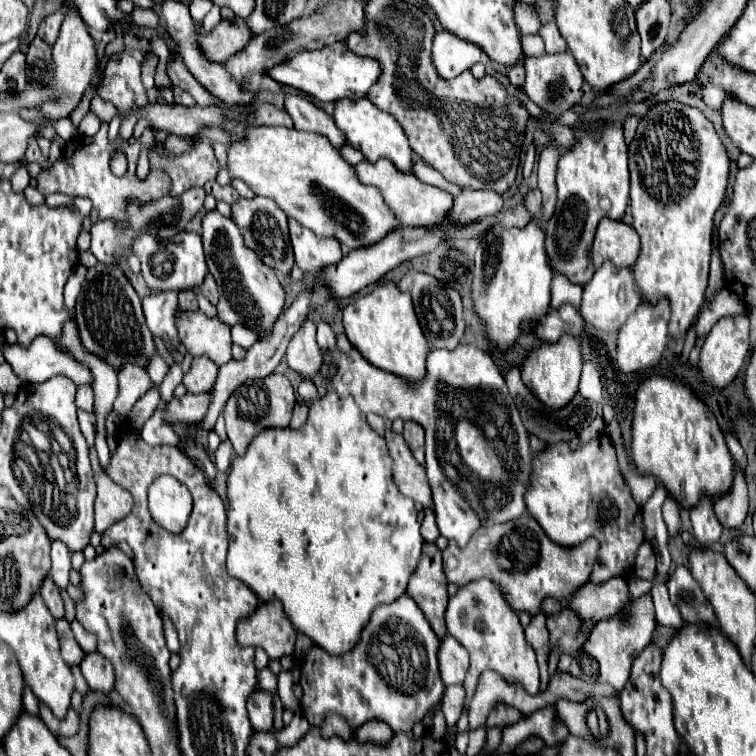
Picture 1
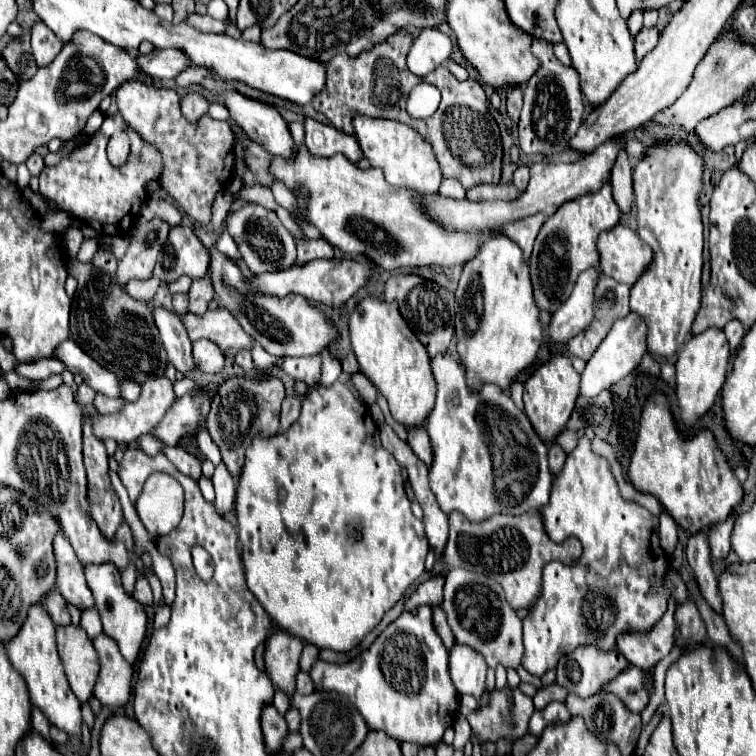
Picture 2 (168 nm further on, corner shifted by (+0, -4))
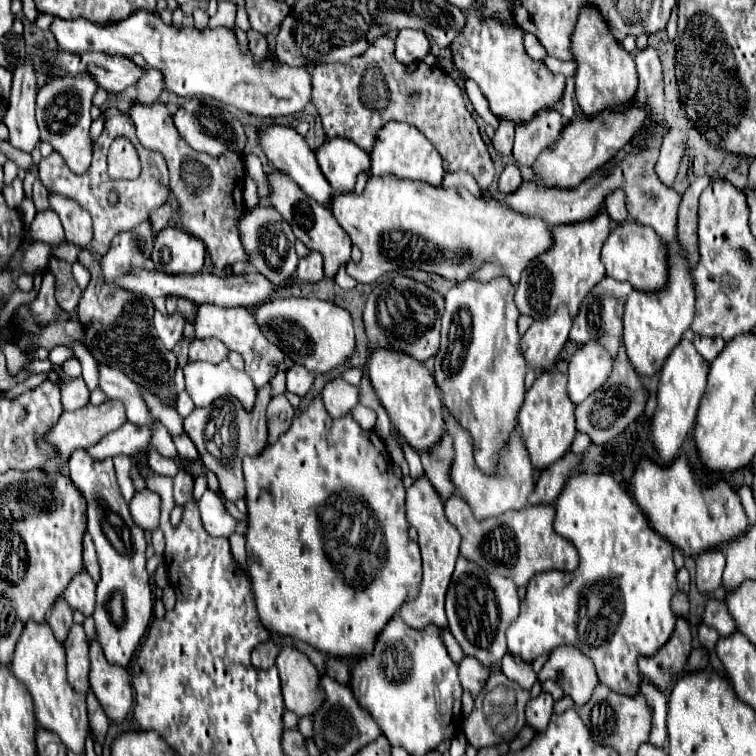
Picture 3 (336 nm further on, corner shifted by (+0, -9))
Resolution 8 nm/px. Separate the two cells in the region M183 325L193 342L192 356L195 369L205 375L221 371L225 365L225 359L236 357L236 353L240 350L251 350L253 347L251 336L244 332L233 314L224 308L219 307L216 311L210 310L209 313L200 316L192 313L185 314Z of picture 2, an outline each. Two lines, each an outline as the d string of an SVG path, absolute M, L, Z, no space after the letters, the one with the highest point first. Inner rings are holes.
M224 308L210 310L205 315L197 316L188 313L183 316L183 325L193 343L200 339L208 339L219 346L225 359L236 357L236 353L242 349L251 350L253 339L244 332L231 312Z
M200 339L193 343L192 356L195 369L205 375L217 373L225 365L224 353L215 342L208 339Z

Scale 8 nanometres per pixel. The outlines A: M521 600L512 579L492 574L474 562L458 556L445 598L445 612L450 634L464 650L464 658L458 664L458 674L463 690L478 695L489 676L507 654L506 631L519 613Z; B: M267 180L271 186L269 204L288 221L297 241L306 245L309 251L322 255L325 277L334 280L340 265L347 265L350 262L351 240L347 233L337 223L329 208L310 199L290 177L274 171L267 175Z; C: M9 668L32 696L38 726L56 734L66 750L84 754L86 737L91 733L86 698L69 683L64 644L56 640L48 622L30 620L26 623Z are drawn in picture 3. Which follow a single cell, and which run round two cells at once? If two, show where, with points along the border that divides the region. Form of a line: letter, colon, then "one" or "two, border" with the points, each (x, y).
A: two, border (465, 656), (470, 655), (484, 665), (495, 667)
B: one
C: one

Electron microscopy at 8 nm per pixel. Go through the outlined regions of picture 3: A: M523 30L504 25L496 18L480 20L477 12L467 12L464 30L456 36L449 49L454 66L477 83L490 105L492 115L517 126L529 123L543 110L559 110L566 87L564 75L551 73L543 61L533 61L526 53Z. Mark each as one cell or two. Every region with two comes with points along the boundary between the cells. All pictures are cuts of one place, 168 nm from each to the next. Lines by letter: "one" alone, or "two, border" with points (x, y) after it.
A: one

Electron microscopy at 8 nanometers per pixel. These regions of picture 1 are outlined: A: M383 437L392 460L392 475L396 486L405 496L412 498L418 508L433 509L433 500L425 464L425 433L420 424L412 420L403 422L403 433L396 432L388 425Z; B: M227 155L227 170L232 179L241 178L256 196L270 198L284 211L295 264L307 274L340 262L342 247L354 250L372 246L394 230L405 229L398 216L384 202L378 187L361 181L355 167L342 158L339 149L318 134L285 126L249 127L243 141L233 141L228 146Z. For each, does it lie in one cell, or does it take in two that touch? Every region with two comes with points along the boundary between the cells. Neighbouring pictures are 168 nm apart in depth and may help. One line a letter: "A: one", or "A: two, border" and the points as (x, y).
A: two, border (403, 433), (402, 437), (405, 444), (413, 457), (422, 465)
B: two, border (287, 217), (293, 217), (319, 237), (333, 237), (342, 246)

